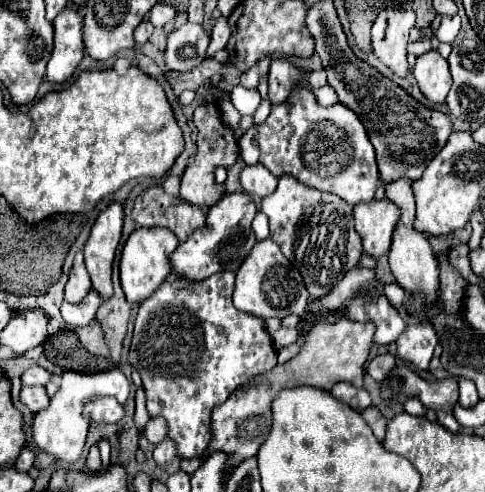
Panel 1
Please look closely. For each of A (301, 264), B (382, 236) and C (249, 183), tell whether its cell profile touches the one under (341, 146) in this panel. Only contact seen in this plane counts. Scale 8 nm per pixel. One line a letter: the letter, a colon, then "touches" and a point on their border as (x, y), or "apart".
A: touches (316, 188)
B: touches (364, 201)
C: touches (268, 169)

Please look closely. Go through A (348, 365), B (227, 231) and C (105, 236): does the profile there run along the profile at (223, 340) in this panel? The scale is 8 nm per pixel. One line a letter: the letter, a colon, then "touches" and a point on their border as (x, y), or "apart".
A: touches (227, 398)
B: touches (202, 278)
C: apart

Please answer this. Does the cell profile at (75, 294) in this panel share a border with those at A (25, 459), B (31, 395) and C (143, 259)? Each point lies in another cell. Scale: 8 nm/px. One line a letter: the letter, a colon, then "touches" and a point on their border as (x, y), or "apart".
A: apart
B: apart
C: apart

